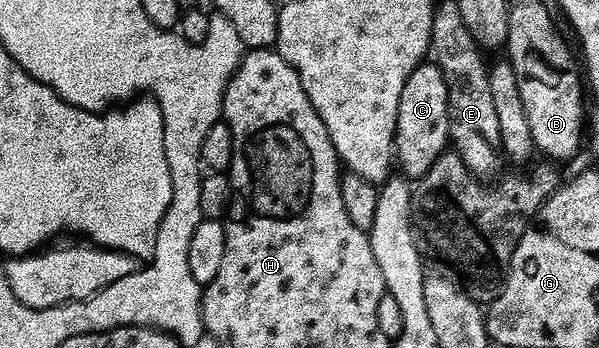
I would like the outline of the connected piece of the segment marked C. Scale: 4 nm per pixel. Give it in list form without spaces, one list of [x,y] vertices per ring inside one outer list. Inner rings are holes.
[[[424,61],[404,81],[404,93],[400,93],[400,109],[396,121],[396,133],[394,134],[394,154],[396,163],[402,166],[401,174],[407,180],[417,181],[421,175],[428,173],[432,167],[432,161],[440,157],[447,150],[450,143],[450,130],[448,129],[448,85],[444,85],[444,73],[432,61]]]

